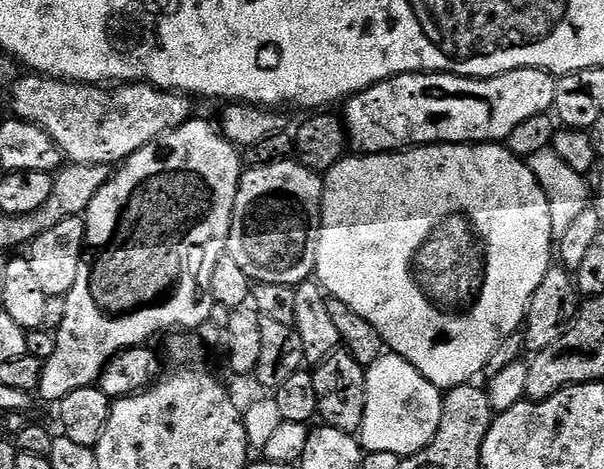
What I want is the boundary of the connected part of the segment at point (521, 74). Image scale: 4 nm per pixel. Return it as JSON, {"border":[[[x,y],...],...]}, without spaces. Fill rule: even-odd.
{"border":[[[523,68],[507,72],[501,76],[491,76],[489,80],[475,80],[472,76],[455,76],[449,72],[407,72],[401,76],[391,76],[388,80],[378,82],[366,90],[347,97],[343,105],[342,119],[348,134],[351,147],[364,154],[388,154],[393,150],[407,150],[425,144],[490,144],[493,142],[507,141],[508,136],[514,130],[514,126],[526,122],[526,118],[534,118],[551,113],[554,108],[554,94],[556,93],[557,77],[550,72],[544,72],[541,68]]]}

